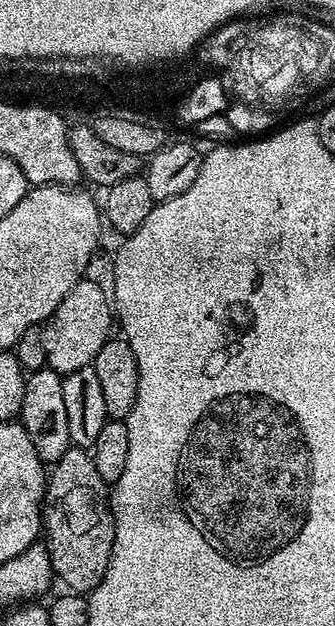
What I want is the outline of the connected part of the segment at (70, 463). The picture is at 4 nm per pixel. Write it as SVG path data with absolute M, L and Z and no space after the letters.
M72 445L68 451L62 455L56 463L50 468L49 478L47 481L47 492L43 494L43 510L41 512L41 527L45 532L45 542L48 550L51 552L52 570L59 579L64 583L64 588L70 589L75 593L89 593L99 582L105 577L105 573L109 569L109 561L113 553L113 541L115 540L115 518L111 512L111 496L109 494L109 484L101 477L101 473L97 473L97 465L95 464L94 454L90 450Z

